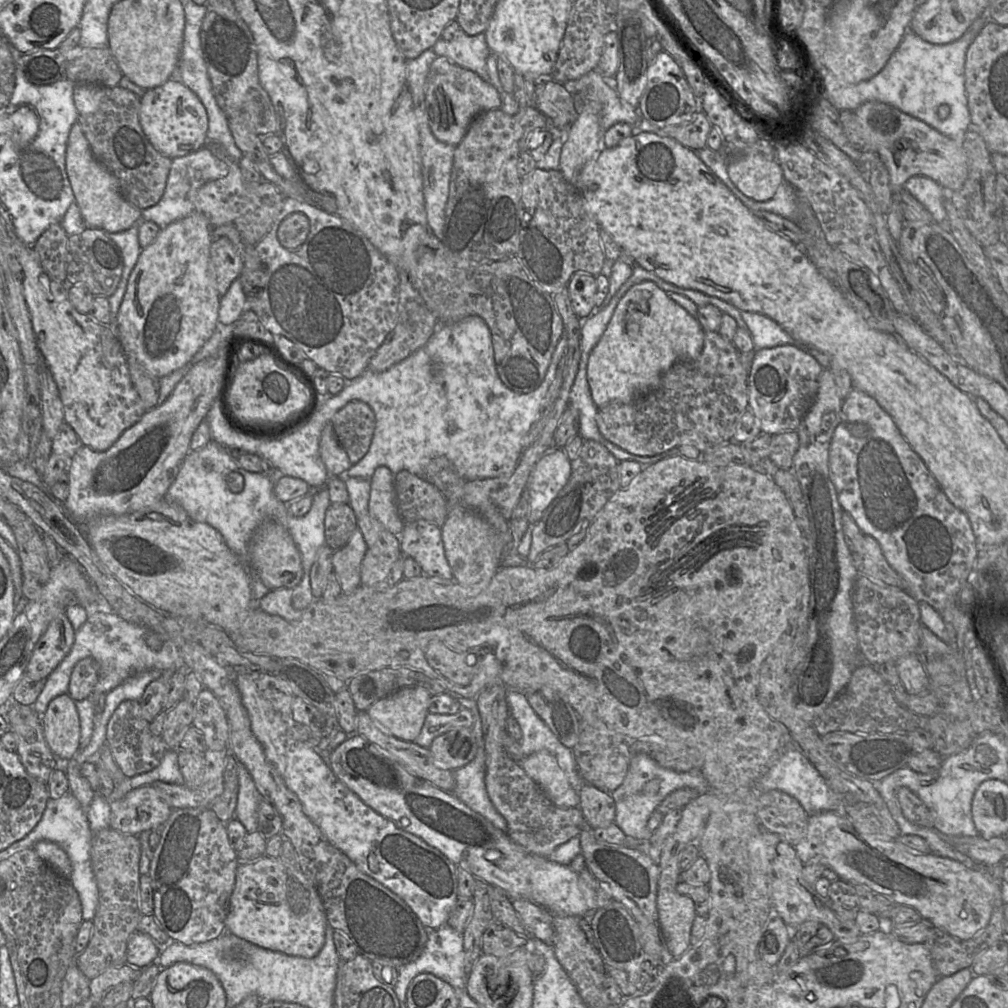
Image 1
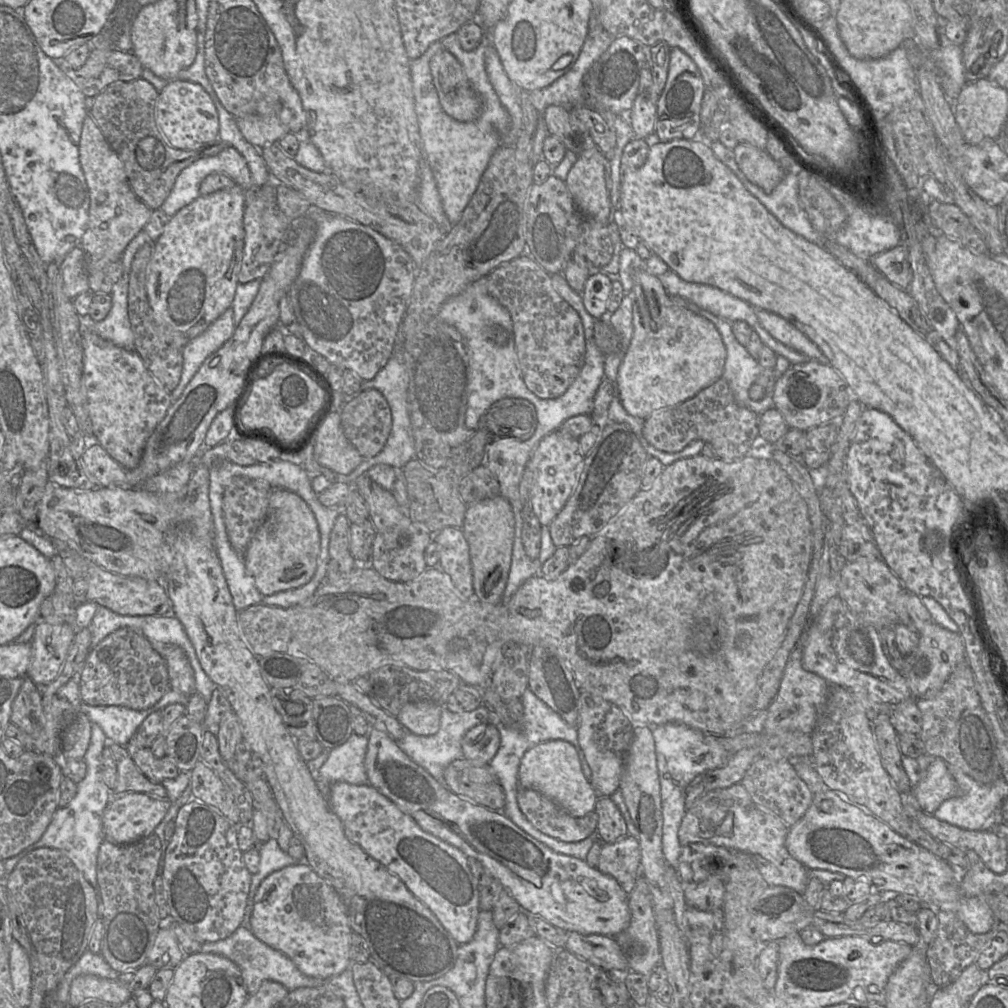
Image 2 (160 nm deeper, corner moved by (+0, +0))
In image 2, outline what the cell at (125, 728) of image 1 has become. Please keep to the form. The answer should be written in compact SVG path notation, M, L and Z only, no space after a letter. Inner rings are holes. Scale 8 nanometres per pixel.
M136 736L128 742L125 748L139 770L154 783L176 778L180 773L167 755L163 758L156 758L149 748L138 744Z

